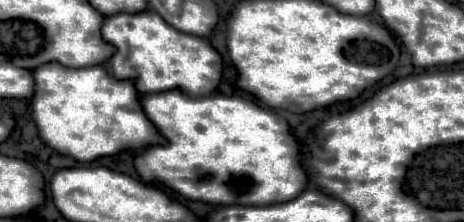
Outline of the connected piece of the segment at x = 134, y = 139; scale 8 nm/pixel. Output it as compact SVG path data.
M48 62L32 70L34 76L34 98L32 118L40 132L40 138L50 144L56 152L72 156L78 162L92 162L100 156L114 156L120 150L142 150L156 142L164 142L152 122L140 108L138 92L132 80L114 80L104 66L88 66L84 70L68 70L58 62Z

